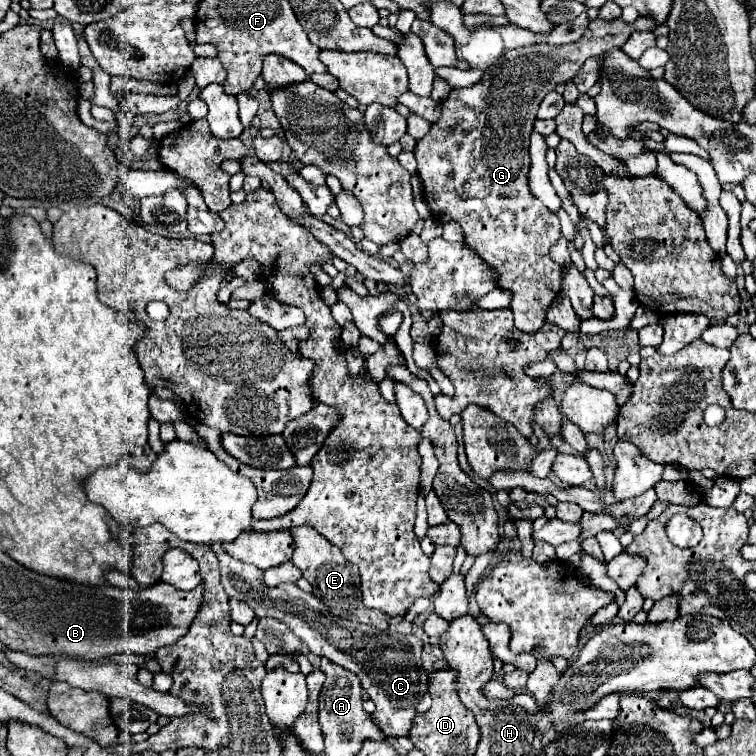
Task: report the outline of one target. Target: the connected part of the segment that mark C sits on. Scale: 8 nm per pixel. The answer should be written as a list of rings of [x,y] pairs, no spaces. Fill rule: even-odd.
[[[214,543],[212,551],[220,559],[222,587],[228,597],[248,603],[258,617],[274,617],[286,623],[308,645],[312,653],[356,673],[362,681],[364,691],[376,705],[372,719],[376,721],[380,731],[388,737],[408,735],[412,719],[416,717],[416,705],[422,701],[428,687],[428,675],[422,667],[422,641],[418,637],[380,631],[364,623],[350,623],[342,617],[334,619],[326,605],[312,593],[302,593],[302,589],[292,583],[266,587],[266,583],[262,581],[262,571],[256,565],[248,565],[230,557],[220,543]]]

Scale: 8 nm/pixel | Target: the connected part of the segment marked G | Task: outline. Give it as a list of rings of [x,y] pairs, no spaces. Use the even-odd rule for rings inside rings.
[[[594,19],[590,21],[584,37],[576,43],[534,43],[506,51],[498,63],[486,69],[482,81],[472,87],[450,91],[450,95],[440,103],[440,119],[432,125],[428,135],[418,141],[414,149],[418,161],[418,177],[422,181],[424,197],[434,221],[448,223],[452,219],[460,223],[460,227],[464,229],[466,245],[474,249],[496,271],[496,285],[512,293],[510,309],[514,313],[514,325],[524,333],[538,331],[546,323],[546,309],[560,293],[564,271],[550,259],[550,247],[562,237],[560,219],[528,191],[528,139],[536,121],[538,105],[546,93],[570,81],[586,59],[598,57],[612,47],[622,47],[630,37],[628,33],[632,31],[642,29],[634,29],[634,25],[624,23],[624,19]]]

